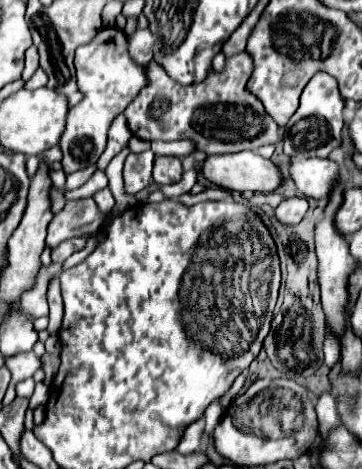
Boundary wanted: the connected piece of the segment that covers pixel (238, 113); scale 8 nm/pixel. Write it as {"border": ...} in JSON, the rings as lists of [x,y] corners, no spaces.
{"border":[[[243,51],[231,59],[227,59],[225,71],[215,73],[195,87],[179,87],[179,83],[167,79],[159,67],[149,63],[145,67],[147,85],[135,101],[131,101],[125,109],[127,125],[131,133],[143,141],[175,141],[175,139],[193,139],[199,151],[207,155],[225,155],[239,153],[245,149],[257,151],[267,143],[279,141],[279,127],[269,119],[263,105],[255,101],[245,85],[251,77],[253,63],[251,57]]]}

